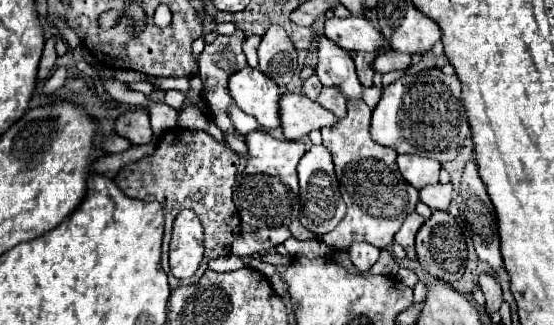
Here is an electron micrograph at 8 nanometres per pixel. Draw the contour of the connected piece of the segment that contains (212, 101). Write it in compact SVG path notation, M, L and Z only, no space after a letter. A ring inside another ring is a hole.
M235 31L233 35L219 35L213 43L205 45L201 57L199 57L199 77L203 81L203 93L207 97L207 103L211 107L211 113L209 113L209 119L223 131L223 133L233 133L233 135L239 135L233 125L231 125L231 119L227 117L227 107L233 103L231 95L229 95L229 89L227 89L227 81L231 77L231 73L247 67L247 61L245 61L245 55L241 51L241 45L245 41L245 33L239 33Z

